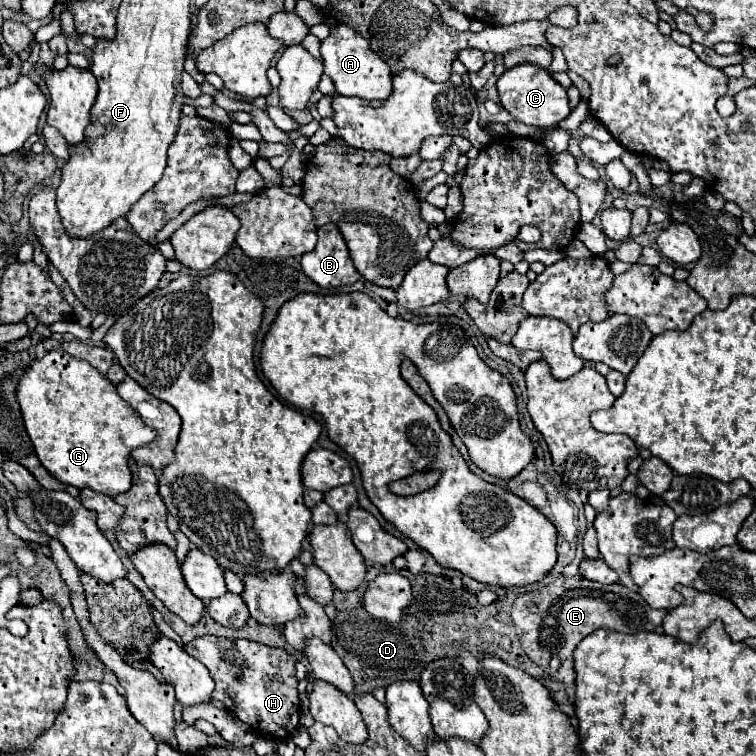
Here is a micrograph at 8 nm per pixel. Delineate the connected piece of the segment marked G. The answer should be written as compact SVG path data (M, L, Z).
M64 350L46 352L20 376L16 398L26 432L42 466L64 484L118 496L132 484L128 458L132 450L150 444L156 430L148 428L118 396L116 386L88 362Z

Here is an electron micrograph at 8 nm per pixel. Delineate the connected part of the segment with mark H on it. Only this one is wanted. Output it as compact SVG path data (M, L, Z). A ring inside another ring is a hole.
M202 636L192 640L186 646L186 652L202 664L206 664L206 668L210 670L216 682L214 700L224 702L226 708L238 720L252 726L256 734L282 740L288 738L298 726L300 700L296 690L298 680L294 676L294 656L286 654L280 648L270 648L252 640L226 640L216 636ZM238 674L242 676L236 678Z

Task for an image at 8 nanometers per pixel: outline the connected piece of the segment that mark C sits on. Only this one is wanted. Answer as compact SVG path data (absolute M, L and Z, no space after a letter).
M514 66L506 70L498 82L496 82L500 104L510 116L522 124L530 124L536 128L552 128L558 126L562 120L570 116L570 104L566 90L550 76L548 70L542 70L538 66Z

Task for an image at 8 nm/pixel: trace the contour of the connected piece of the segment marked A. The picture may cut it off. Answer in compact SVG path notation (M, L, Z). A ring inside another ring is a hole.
M334 26L330 36L322 42L324 72L332 78L334 88L342 96L358 96L364 100L386 100L392 94L392 72L390 66L370 48L366 38L362 38L350 26Z

